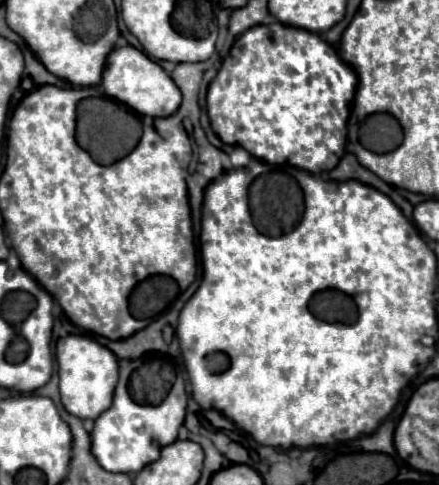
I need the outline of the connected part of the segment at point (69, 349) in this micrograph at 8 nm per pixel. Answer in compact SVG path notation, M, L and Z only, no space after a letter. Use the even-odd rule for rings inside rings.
M69 334L59 338L55 344L57 372L59 372L59 390L65 410L77 418L95 420L103 410L111 406L113 388L119 378L119 366L115 354L101 346L97 340L81 334Z

